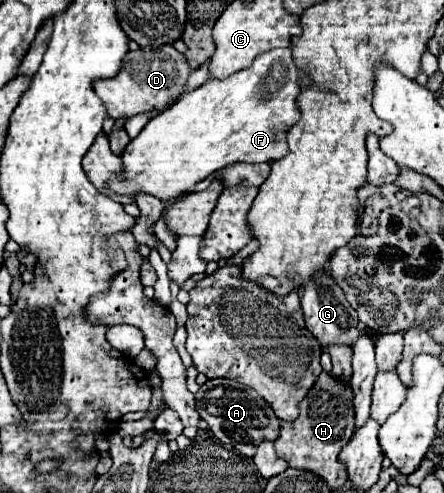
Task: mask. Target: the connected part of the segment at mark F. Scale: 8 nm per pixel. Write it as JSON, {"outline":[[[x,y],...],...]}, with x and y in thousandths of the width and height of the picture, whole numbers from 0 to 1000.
{"outline":[[[624,97],[597,110],[583,110],[570,130],[552,142],[529,146],[507,162],[466,162],[435,187],[412,191],[385,219],[340,239],[327,260],[300,280],[273,312],[277,353],[273,361],[250,361],[245,381],[259,394],[309,398],[340,394],[367,410],[399,406],[403,394],[426,394],[439,385],[439,373],[475,357],[480,349],[534,333],[534,329],[619,329],[646,312],[642,268],[673,243],[669,191],[678,174],[669,170],[673,150],[660,130],[655,97]]]}

